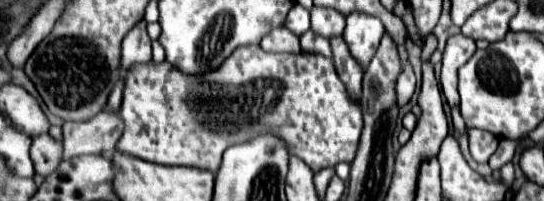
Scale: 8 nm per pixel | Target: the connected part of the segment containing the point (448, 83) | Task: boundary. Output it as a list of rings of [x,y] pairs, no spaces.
[[[462,34],[448,38],[448,44],[446,44],[446,50],[442,56],[439,82],[450,108],[460,104],[460,96],[458,96],[458,88],[456,88],[456,82],[458,82],[456,72],[460,66],[464,66],[472,58],[474,52],[476,52],[476,42],[472,38],[464,38]]]

